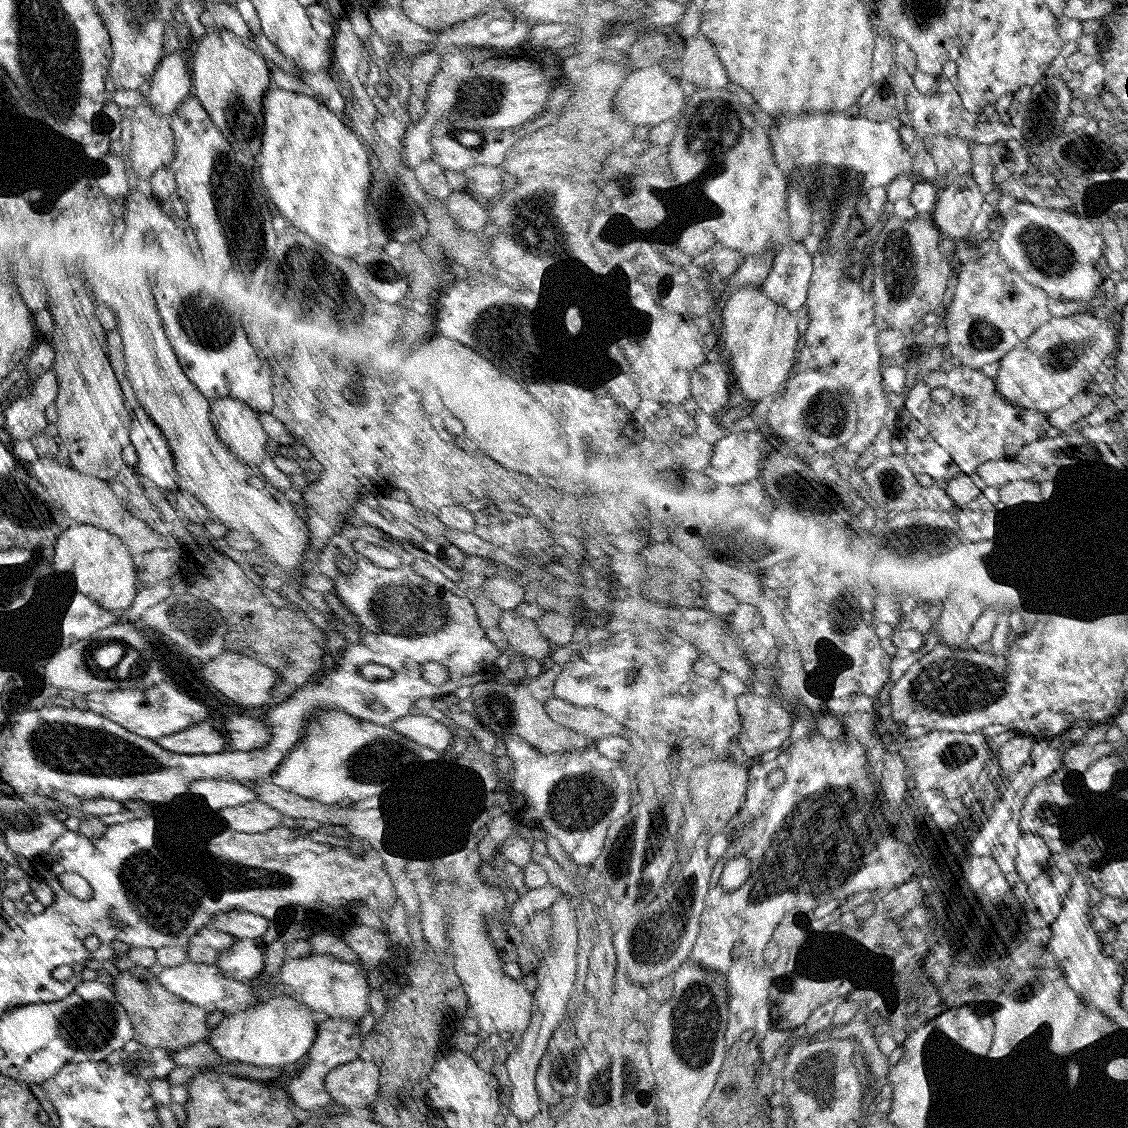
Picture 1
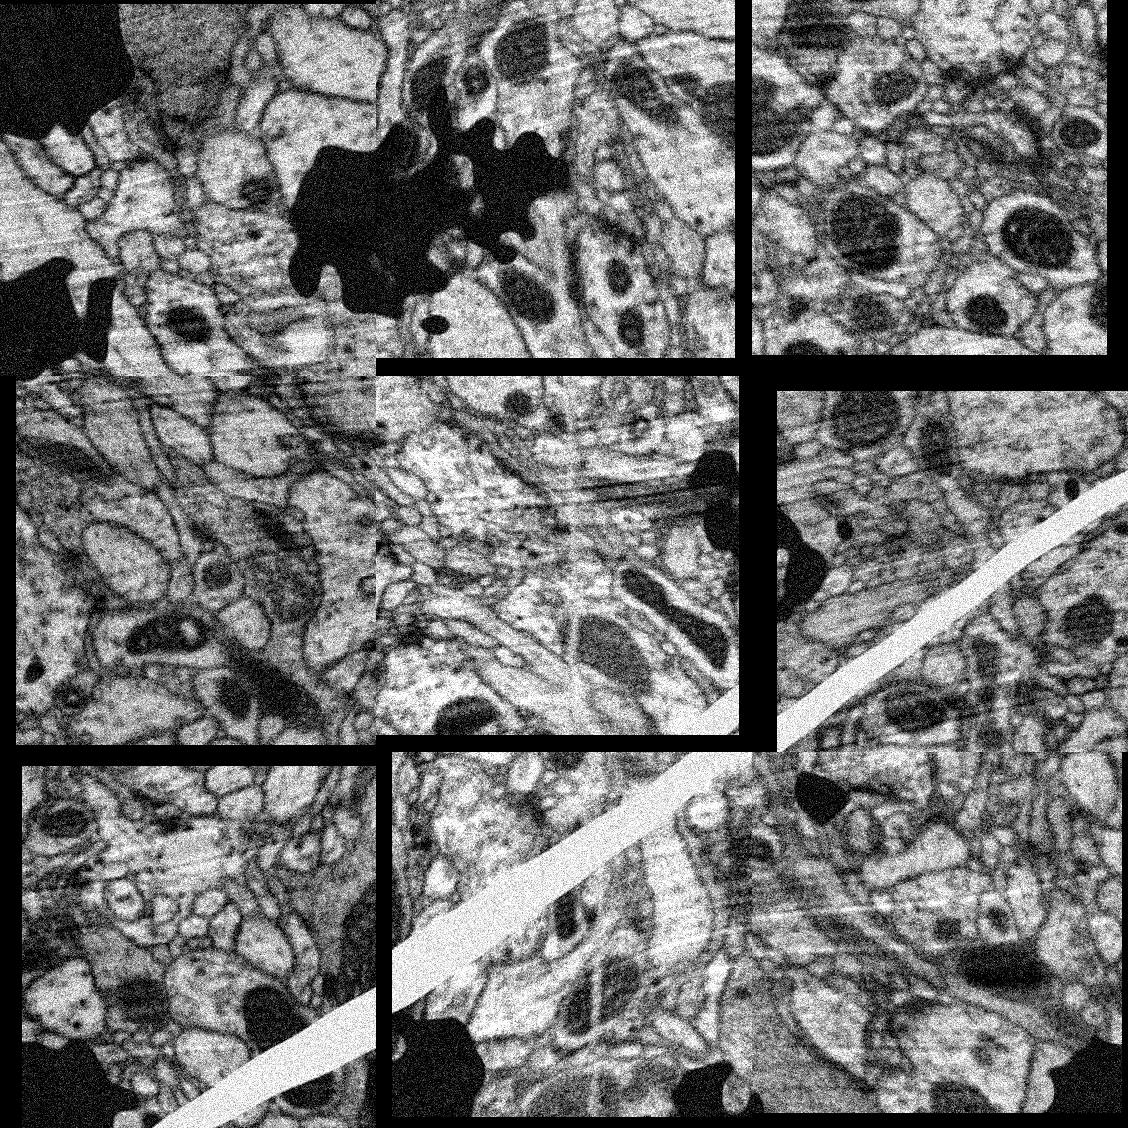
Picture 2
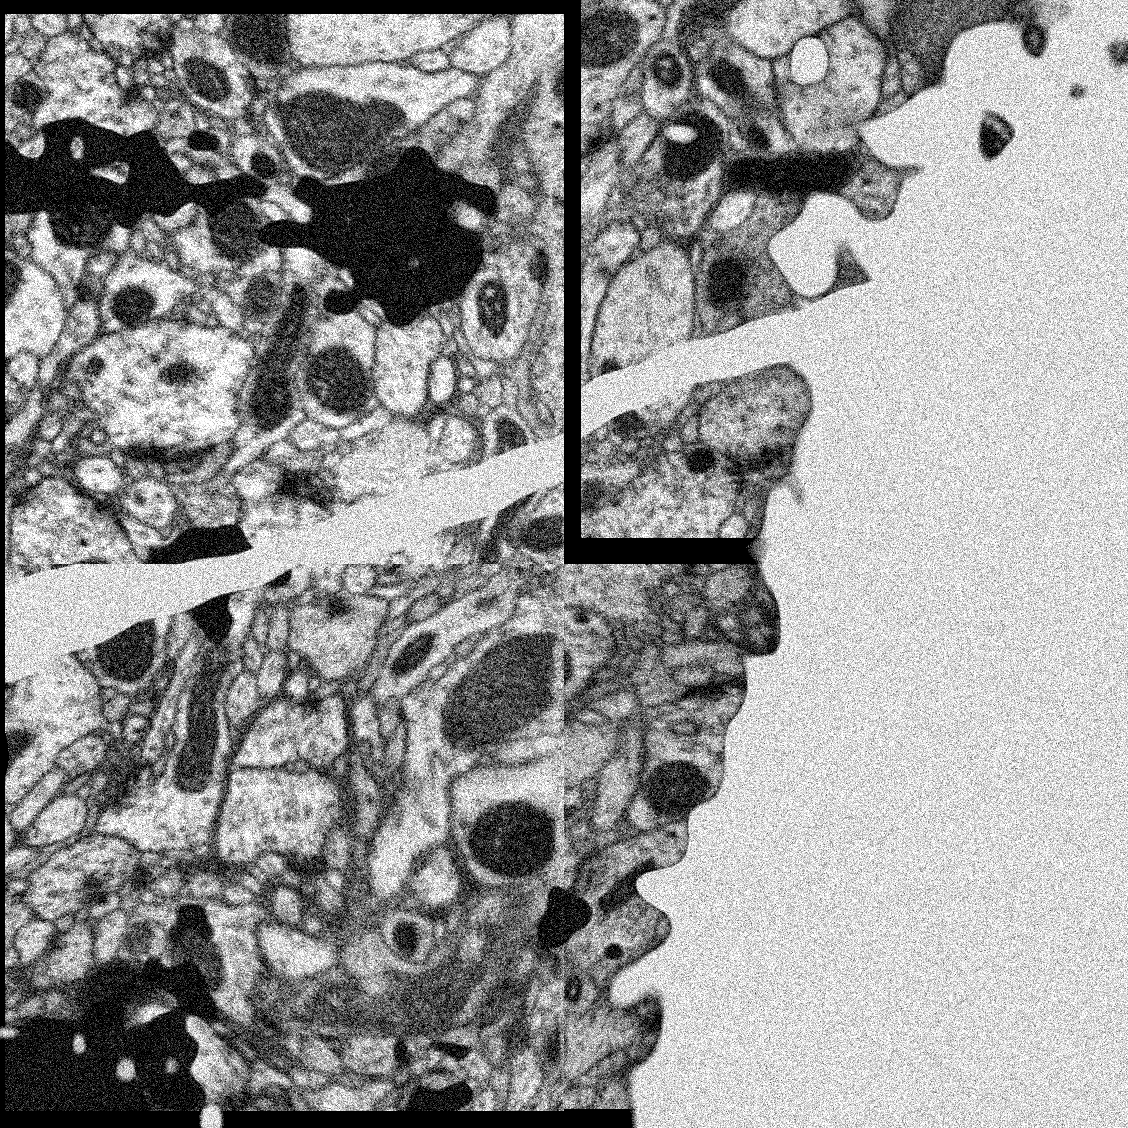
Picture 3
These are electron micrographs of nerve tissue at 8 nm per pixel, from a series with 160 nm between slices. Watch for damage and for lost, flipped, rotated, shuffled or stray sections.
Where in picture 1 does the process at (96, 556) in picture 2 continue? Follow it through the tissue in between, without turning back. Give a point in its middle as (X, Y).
(88, 560)

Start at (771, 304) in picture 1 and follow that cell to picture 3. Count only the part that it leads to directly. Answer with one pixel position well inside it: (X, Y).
(403, 351)

